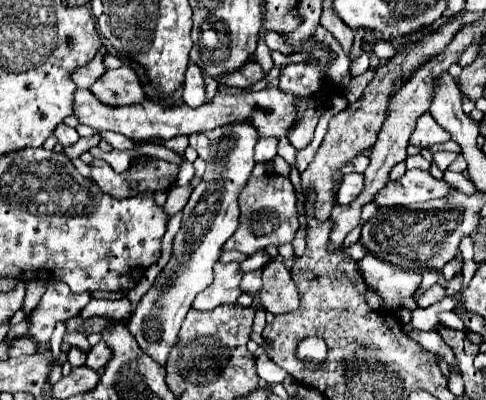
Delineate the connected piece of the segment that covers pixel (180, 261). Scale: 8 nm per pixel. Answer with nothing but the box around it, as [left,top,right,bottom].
[128,123,256,365]

